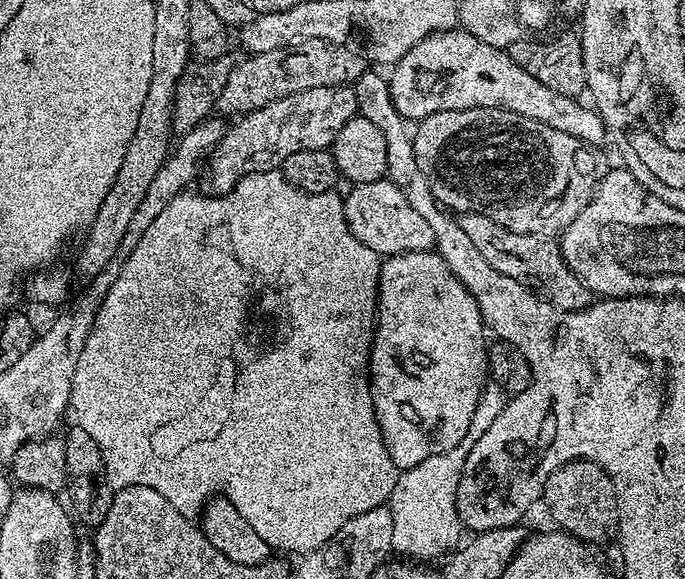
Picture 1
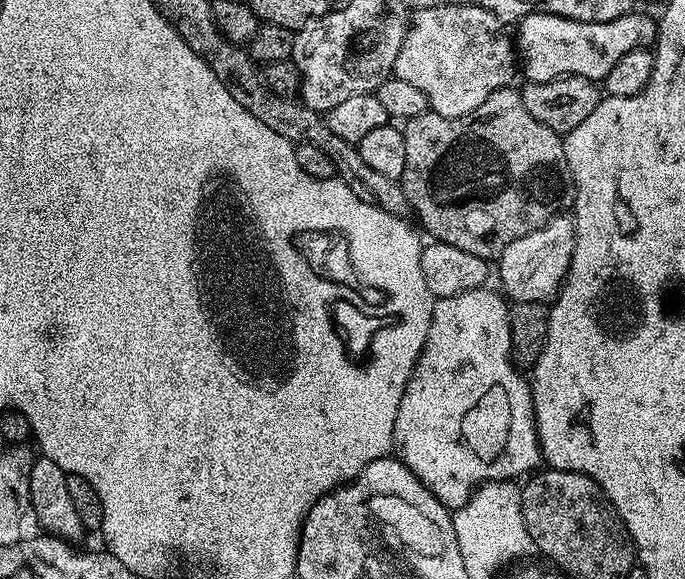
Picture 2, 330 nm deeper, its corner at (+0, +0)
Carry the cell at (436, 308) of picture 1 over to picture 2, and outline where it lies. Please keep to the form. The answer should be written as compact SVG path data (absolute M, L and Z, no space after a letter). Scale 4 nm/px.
M485 286L474 290L466 290L453 296L439 297L433 303L430 334L426 338L426 346L414 366L412 377L408 379L408 385L404 387L402 402L398 406L398 418L394 418L392 446L395 459L401 460L449 510L460 508L482 484L488 484L492 480L515 481L516 476L522 475L523 472L529 471L528 473L531 473L533 470L539 469L542 464L540 439L536 433L536 415L532 409L532 390L529 381L525 377L524 380L520 377L523 376L521 369L516 367L512 358L510 318L508 317L509 305L499 291L496 291L497 293L491 292L490 289L491 287Z

